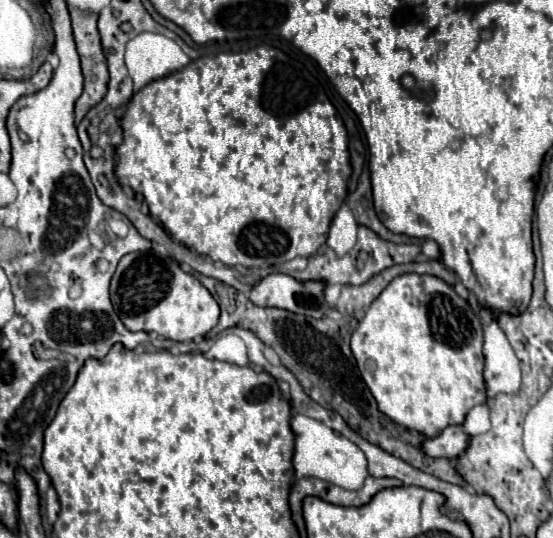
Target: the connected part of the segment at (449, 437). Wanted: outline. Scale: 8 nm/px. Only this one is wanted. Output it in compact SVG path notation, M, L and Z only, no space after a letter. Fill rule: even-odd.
M448 426L438 436L422 442L422 452L432 458L456 458L468 446L468 436L460 426Z

